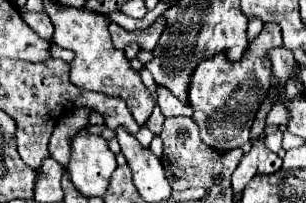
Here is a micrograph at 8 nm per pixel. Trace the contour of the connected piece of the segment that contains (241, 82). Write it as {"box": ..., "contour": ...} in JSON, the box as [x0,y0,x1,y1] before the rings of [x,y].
{"box":[189,24,283,154],"contour":[[[265,24],[263,32],[247,48],[239,62],[229,62],[223,54],[203,60],[193,72],[189,86],[189,106],[193,108],[191,118],[199,126],[199,136],[207,148],[215,154],[229,152],[231,148],[241,148],[249,142],[249,130],[255,120],[257,108],[269,94],[271,62],[267,60],[267,50],[281,46],[283,36],[279,24]]]}

